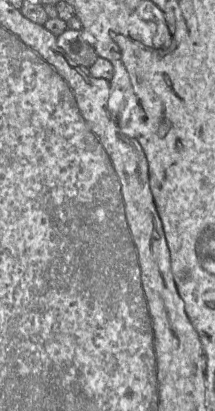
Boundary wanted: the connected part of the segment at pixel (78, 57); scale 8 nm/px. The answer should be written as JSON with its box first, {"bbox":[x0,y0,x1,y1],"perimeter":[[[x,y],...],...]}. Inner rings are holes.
{"bbox":[56,29,98,69],"perimeter":[[[66,29],[56,38],[57,45],[77,65],[89,69],[98,59],[88,32]]]}

